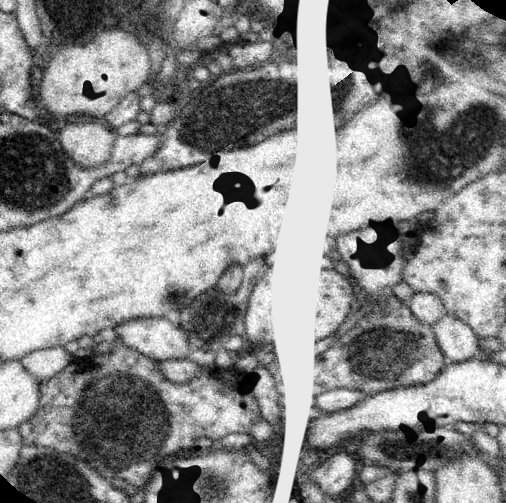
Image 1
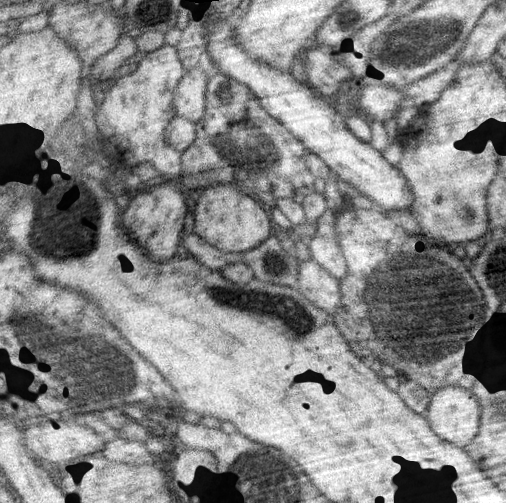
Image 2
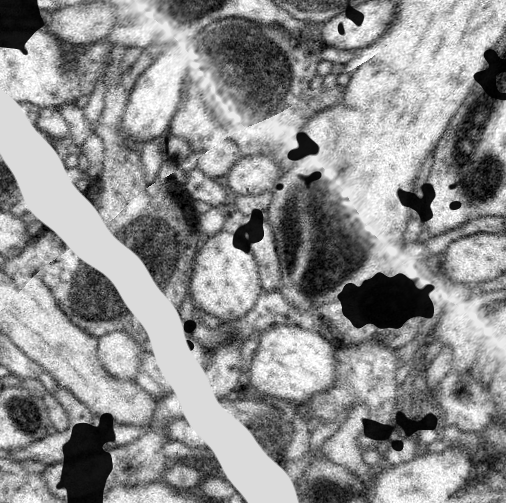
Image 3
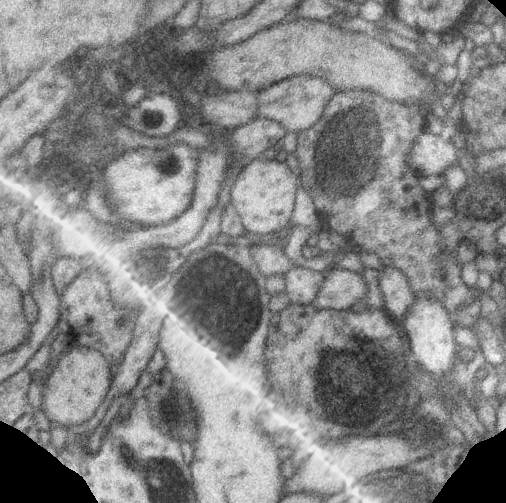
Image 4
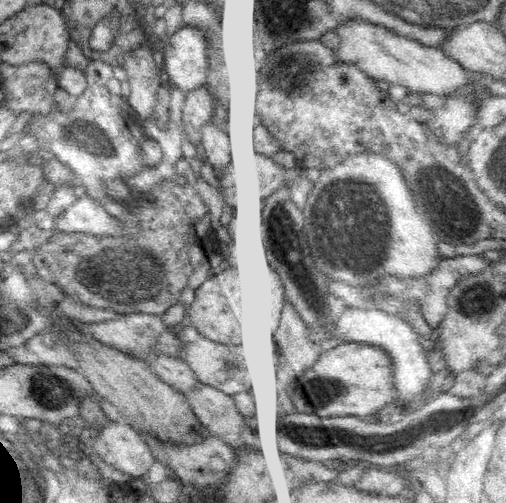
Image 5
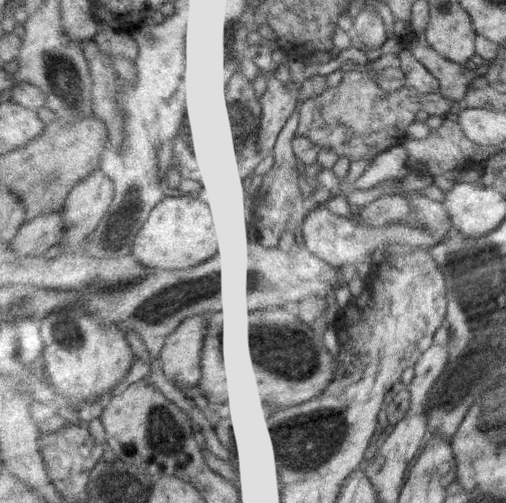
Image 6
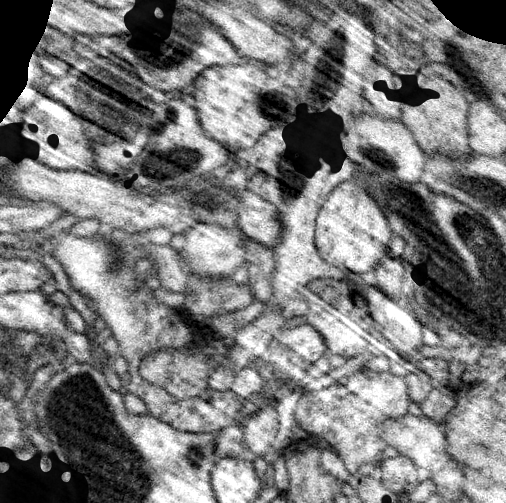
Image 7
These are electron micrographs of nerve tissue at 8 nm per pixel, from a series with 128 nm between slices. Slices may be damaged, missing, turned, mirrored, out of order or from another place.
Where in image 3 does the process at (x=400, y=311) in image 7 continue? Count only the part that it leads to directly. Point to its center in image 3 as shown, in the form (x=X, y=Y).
(x=7, y=232)

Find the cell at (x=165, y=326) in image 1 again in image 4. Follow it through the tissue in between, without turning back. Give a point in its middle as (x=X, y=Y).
(x=301, y=286)

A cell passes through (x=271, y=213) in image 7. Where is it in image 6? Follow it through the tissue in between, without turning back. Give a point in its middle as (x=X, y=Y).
(x=181, y=356)

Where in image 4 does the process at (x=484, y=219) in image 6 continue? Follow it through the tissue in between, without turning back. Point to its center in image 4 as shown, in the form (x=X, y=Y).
(x=429, y=327)

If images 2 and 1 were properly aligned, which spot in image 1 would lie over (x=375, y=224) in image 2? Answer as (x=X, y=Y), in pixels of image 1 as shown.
(x=212, y=432)

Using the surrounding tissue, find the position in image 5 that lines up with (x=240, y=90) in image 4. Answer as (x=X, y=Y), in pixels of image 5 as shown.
(x=176, y=391)

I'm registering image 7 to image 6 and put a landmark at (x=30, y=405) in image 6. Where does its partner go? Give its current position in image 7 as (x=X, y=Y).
(x=228, y=43)

